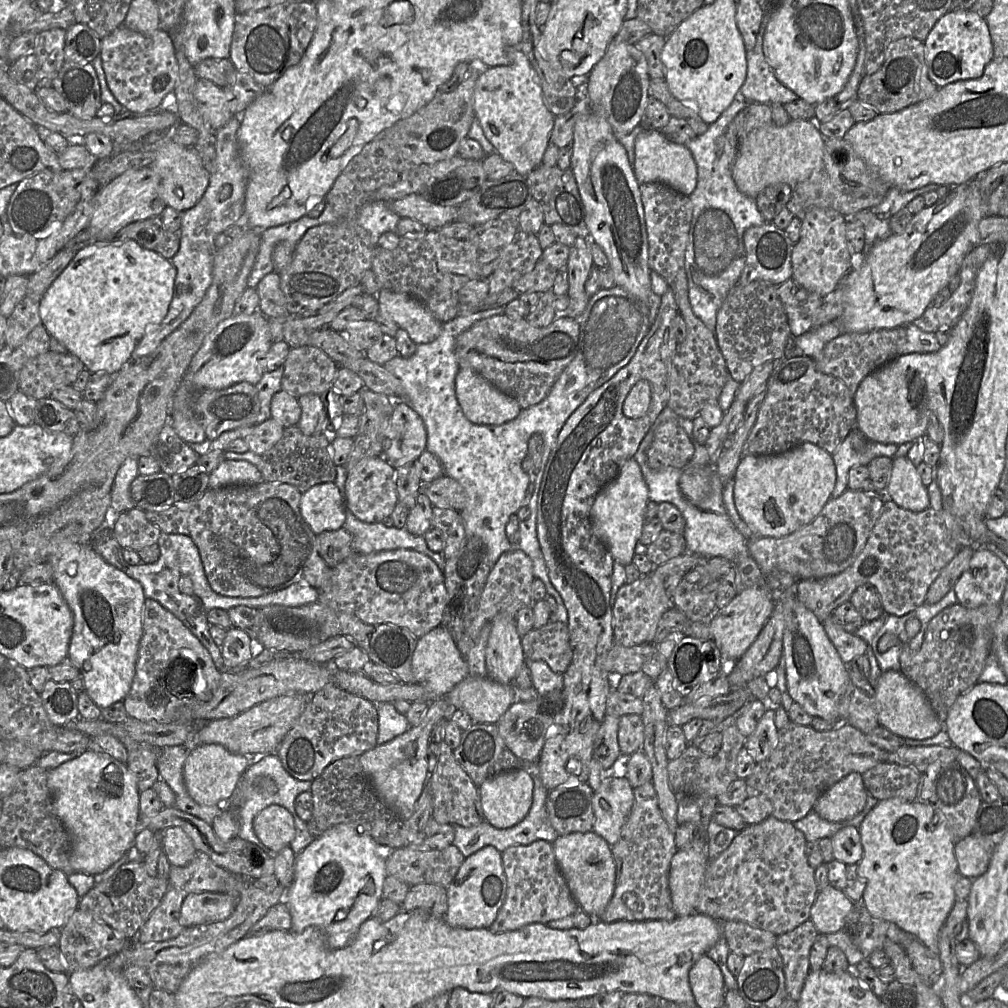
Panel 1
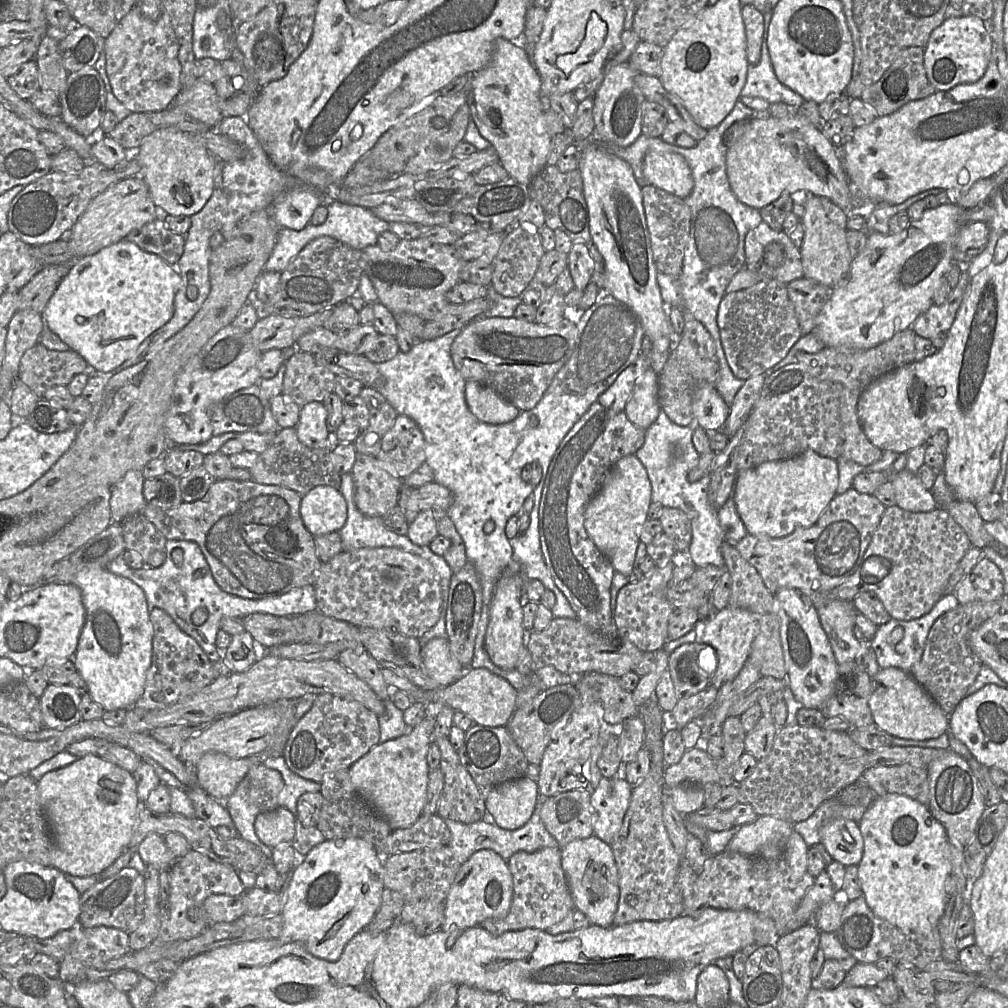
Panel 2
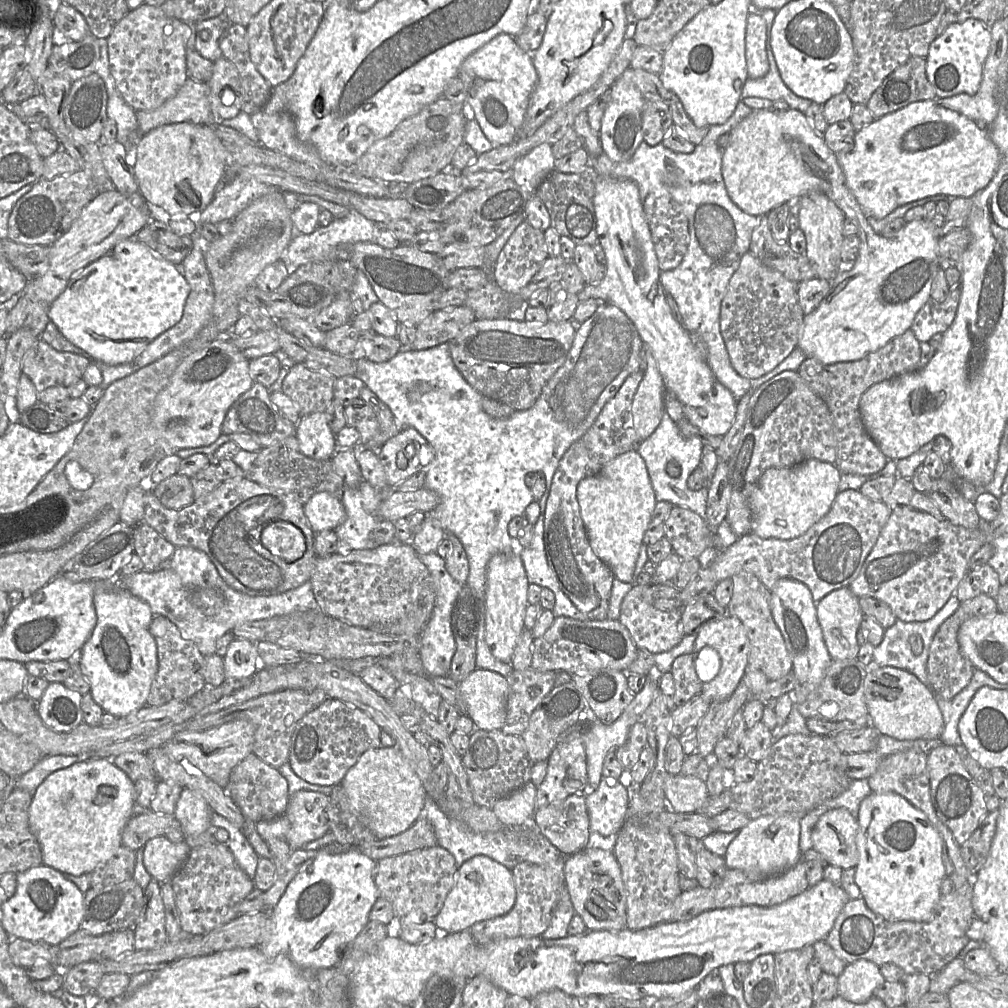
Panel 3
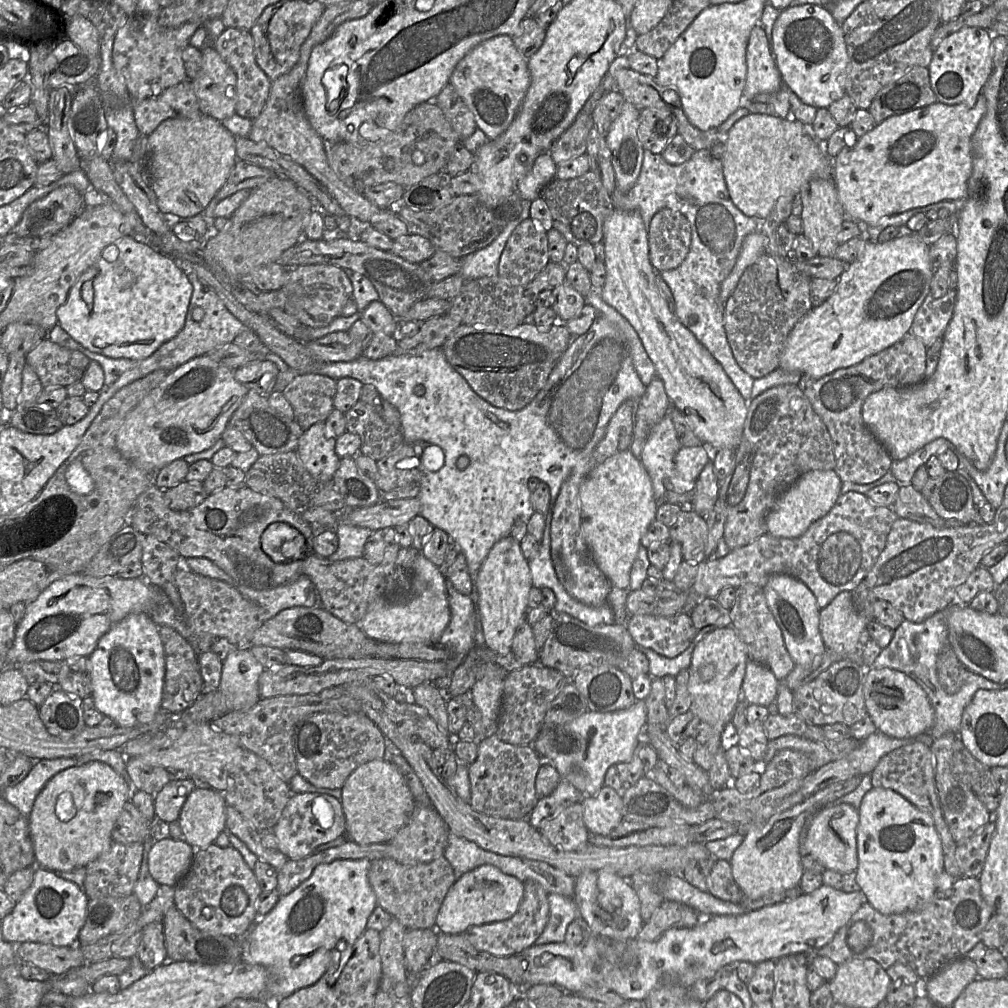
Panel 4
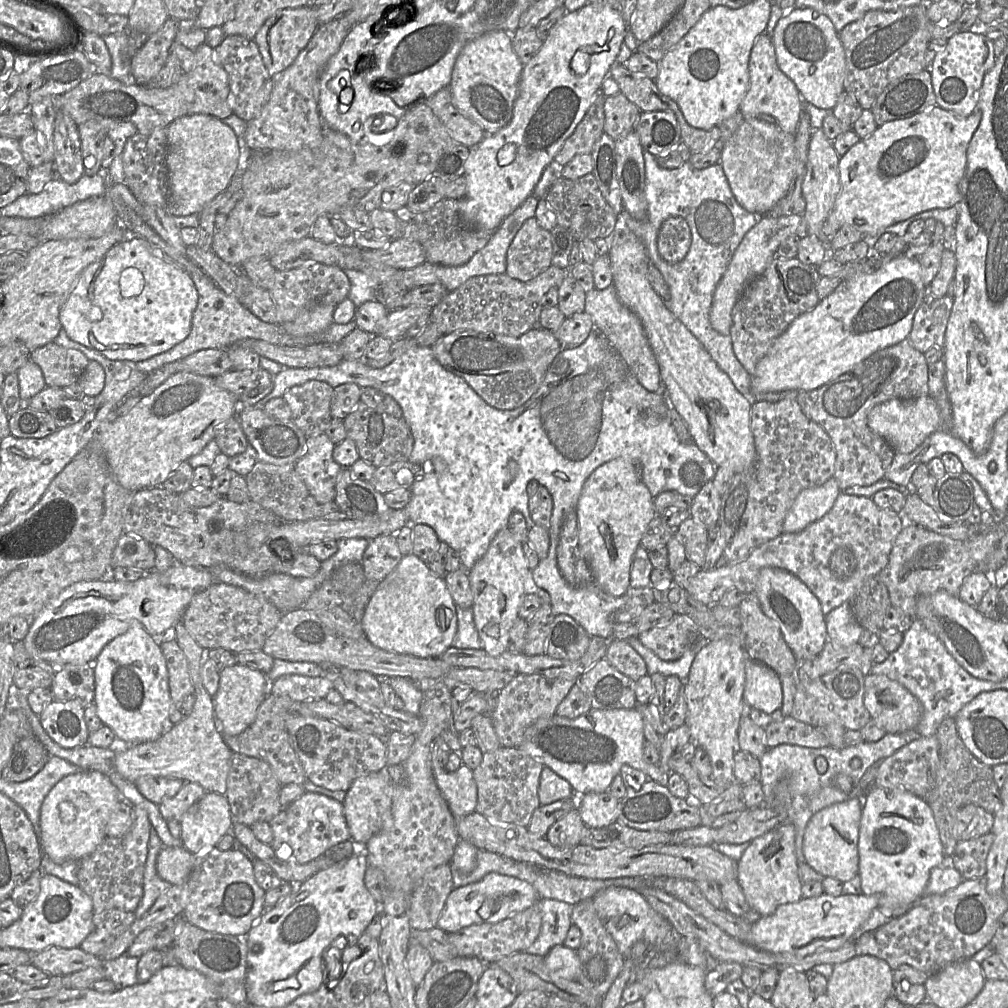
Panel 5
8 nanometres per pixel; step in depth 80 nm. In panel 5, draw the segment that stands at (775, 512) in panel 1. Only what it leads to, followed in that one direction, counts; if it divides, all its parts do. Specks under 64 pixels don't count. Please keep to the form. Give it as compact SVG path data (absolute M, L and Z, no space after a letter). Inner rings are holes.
M835 477L824 484L803 490L786 514L783 533L798 533L821 519L841 493Z

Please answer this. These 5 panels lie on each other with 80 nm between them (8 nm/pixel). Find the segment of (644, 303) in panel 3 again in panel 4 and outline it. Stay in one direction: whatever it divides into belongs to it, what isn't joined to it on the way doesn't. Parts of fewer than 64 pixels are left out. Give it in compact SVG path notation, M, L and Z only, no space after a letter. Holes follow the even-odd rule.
M613 209L603 224L606 279L599 290L603 300L634 327L663 381L672 407L682 413L694 434L713 451L736 449L748 413L743 399L721 365L669 309L656 283L649 256L648 229L632 211Z

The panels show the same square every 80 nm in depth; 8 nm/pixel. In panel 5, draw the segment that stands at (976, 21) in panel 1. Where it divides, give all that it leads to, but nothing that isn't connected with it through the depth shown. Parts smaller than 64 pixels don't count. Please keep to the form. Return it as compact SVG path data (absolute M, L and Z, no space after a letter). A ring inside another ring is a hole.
M972 26L970 31L958 32L949 38L931 65L932 86L938 106L958 116L971 115L978 104L985 74L994 66L994 41Z

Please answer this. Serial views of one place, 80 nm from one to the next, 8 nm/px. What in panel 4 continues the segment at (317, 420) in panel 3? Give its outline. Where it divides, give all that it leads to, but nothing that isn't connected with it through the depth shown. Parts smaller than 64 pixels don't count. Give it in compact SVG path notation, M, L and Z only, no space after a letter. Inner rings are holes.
M318 422L303 431L296 453L304 468L312 477L331 481L339 466L335 452L336 438L327 430L324 422Z

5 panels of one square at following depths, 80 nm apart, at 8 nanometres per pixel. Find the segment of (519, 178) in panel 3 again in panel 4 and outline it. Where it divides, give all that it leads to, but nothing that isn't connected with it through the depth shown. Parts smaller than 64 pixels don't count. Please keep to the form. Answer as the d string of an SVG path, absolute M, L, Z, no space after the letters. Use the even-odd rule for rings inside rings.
M549 151L539 155L531 170L519 181L517 191L522 199L533 201L541 197L542 190L557 174L557 165Z

